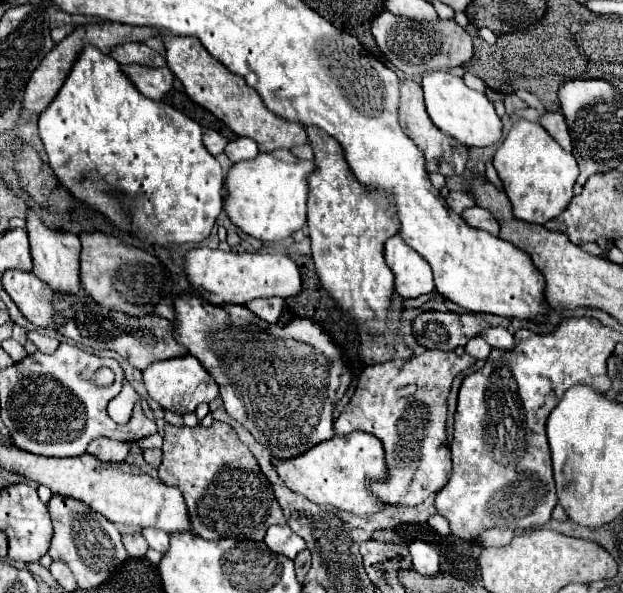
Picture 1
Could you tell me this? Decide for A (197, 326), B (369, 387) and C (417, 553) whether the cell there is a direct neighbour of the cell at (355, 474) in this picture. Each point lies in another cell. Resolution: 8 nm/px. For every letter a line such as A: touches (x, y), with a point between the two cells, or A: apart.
A: touches (302, 452)
B: touches (384, 461)
C: apart

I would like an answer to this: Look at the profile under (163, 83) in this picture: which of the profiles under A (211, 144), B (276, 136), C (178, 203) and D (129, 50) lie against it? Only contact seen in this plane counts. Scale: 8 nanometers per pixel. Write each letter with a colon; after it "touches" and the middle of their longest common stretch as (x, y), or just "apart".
A: apart
B: touches (171, 71)
C: touches (135, 86)
D: touches (144, 65)

